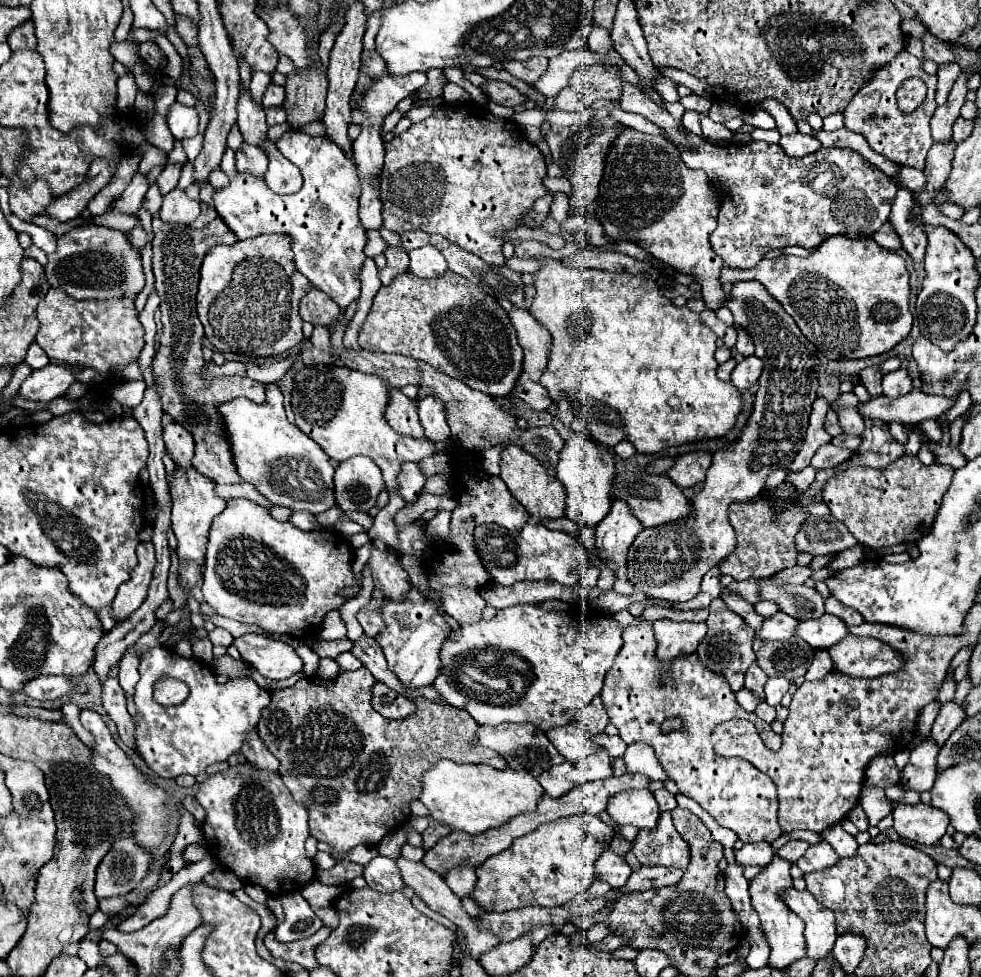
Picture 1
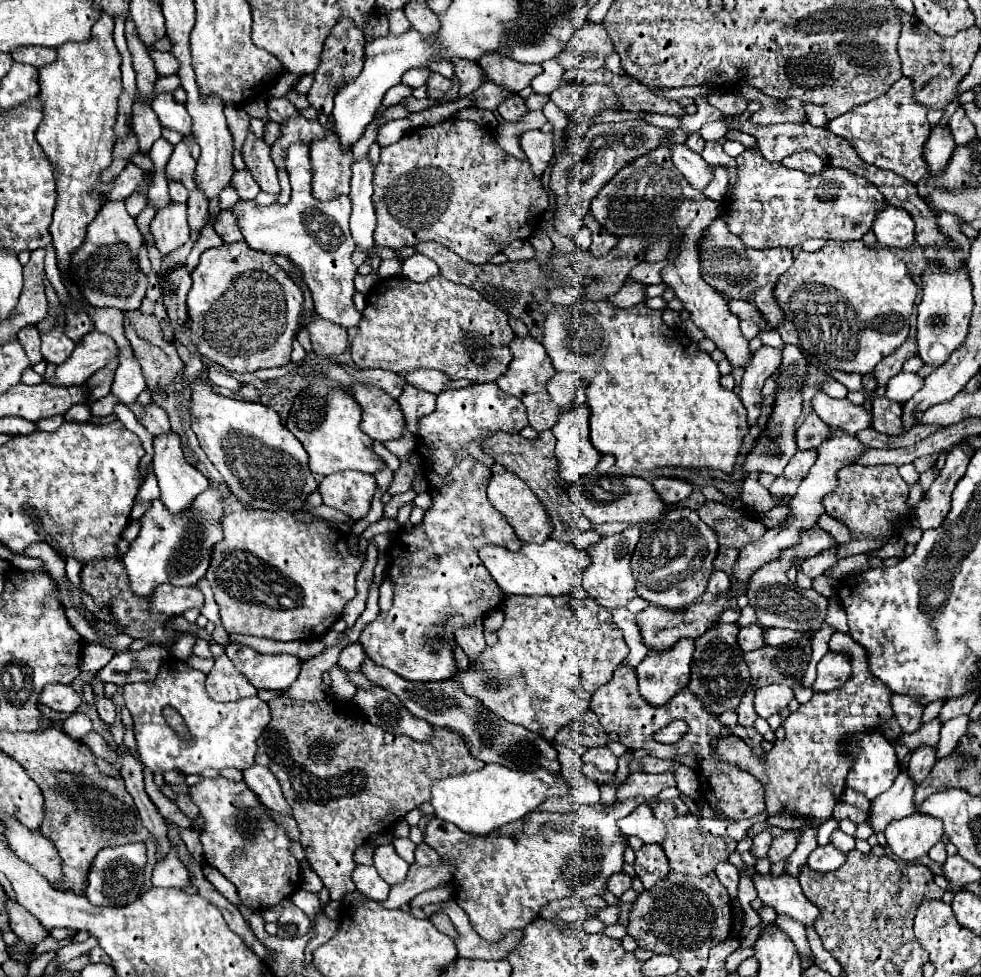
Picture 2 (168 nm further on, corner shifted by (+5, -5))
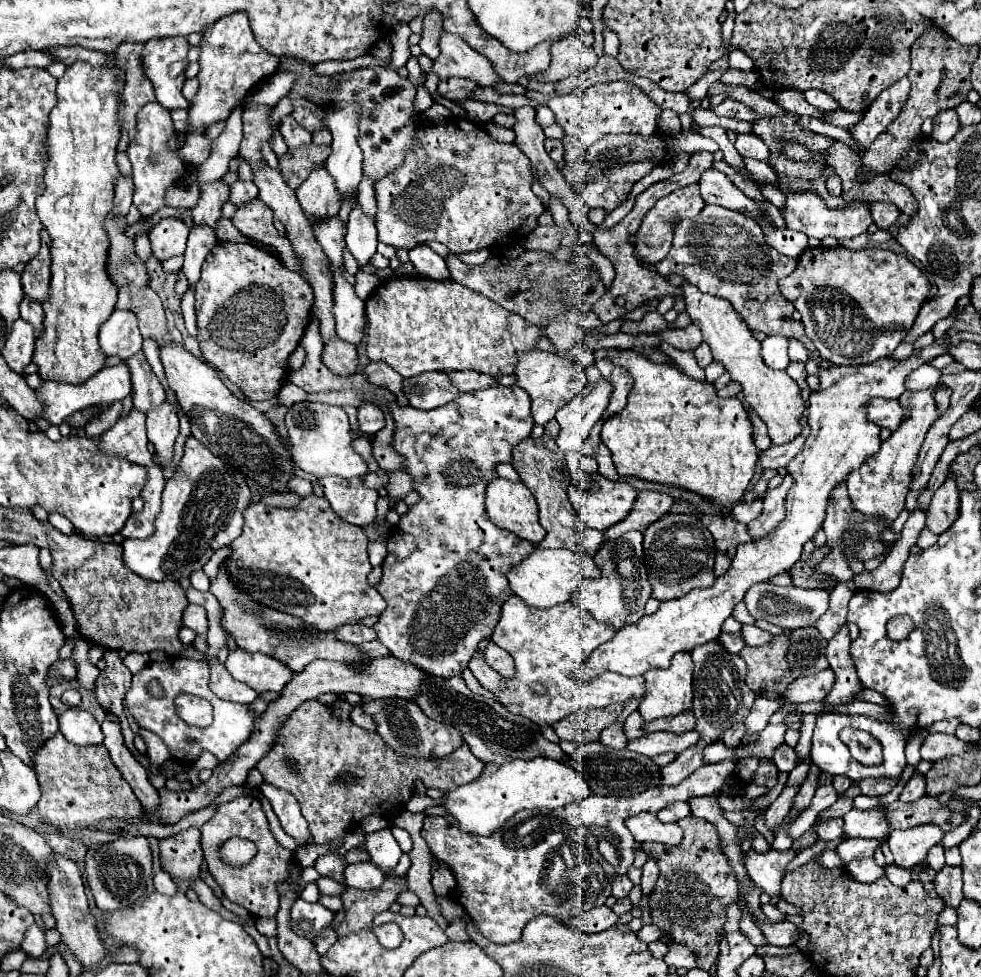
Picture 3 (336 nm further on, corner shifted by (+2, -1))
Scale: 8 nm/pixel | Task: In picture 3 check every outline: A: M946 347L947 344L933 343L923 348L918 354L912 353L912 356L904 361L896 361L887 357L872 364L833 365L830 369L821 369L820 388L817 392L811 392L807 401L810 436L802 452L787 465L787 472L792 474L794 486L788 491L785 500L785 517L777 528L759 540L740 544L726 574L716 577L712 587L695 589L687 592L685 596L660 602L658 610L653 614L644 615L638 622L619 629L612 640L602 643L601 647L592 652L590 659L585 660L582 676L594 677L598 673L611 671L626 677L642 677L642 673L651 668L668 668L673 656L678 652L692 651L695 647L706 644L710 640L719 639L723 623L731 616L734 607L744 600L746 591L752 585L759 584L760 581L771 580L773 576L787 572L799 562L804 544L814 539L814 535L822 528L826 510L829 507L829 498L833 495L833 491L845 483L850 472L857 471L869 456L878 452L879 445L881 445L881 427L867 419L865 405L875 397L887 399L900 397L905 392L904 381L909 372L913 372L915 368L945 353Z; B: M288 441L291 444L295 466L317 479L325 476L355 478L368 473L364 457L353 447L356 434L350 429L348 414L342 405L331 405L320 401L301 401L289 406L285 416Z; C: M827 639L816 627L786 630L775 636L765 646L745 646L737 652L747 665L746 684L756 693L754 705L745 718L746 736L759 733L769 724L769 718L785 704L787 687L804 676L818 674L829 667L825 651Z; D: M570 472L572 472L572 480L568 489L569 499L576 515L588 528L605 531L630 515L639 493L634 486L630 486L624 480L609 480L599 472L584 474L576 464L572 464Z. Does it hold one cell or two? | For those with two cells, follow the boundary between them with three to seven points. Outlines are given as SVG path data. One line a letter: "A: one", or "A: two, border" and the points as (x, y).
A: one
B: one
C: two, border (784, 693), (780, 693), (776, 697), (757, 696)
D: one

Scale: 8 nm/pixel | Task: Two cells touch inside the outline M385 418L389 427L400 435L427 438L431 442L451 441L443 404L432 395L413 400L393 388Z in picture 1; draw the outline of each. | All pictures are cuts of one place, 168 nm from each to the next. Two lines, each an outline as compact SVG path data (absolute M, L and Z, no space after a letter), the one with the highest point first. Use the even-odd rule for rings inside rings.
M400 389L391 390L385 418L393 431L411 438L426 438L417 413L417 400L410 399L400 392Z
M432 395L418 399L417 413L427 440L451 441L451 431L447 425L443 404L439 399Z

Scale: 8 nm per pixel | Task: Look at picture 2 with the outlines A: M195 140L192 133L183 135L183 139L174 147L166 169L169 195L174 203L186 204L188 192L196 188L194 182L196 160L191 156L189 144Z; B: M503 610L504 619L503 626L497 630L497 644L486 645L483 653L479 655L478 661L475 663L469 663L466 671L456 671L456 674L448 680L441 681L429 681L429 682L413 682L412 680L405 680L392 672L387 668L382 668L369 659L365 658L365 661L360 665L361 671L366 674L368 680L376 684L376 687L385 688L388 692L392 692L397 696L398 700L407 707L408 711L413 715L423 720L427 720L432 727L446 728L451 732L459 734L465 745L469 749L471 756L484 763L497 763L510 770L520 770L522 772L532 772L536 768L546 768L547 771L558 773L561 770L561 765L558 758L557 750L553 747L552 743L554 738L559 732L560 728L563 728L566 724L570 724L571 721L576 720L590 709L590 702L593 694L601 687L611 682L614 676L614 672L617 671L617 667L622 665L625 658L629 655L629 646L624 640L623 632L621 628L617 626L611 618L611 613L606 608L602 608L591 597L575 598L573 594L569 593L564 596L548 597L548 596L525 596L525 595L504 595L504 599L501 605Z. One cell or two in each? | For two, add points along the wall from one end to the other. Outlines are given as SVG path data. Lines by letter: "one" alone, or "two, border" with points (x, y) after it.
A: two, border (167, 178), (180, 182), (188, 191)
B: two, border (451, 678), (455, 679), (469, 695), (474, 696), (500, 717), (523, 725), (551, 743)

